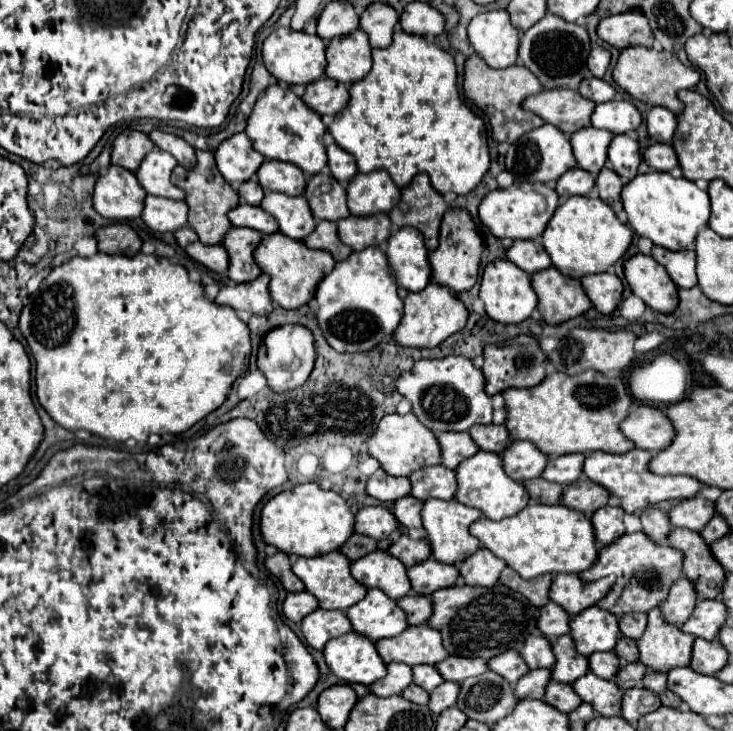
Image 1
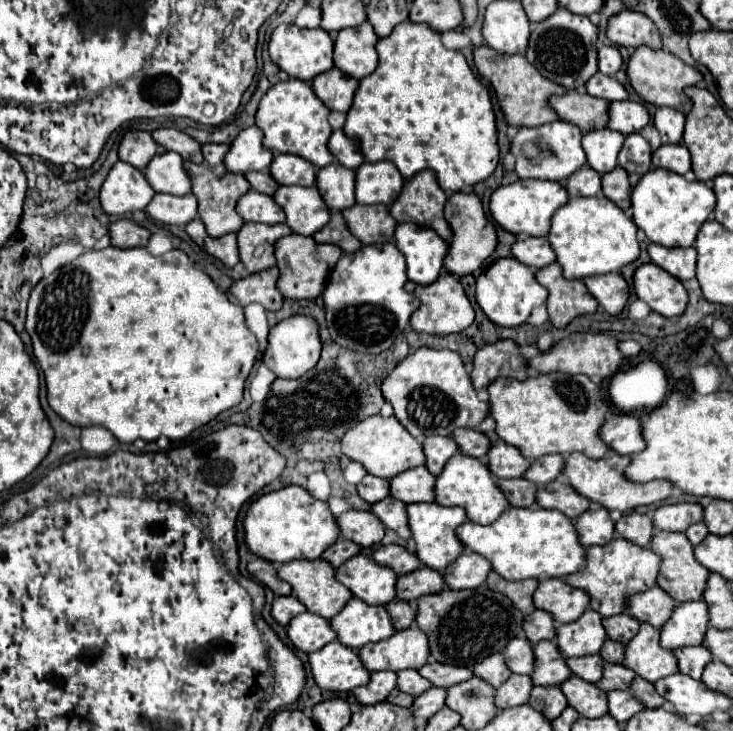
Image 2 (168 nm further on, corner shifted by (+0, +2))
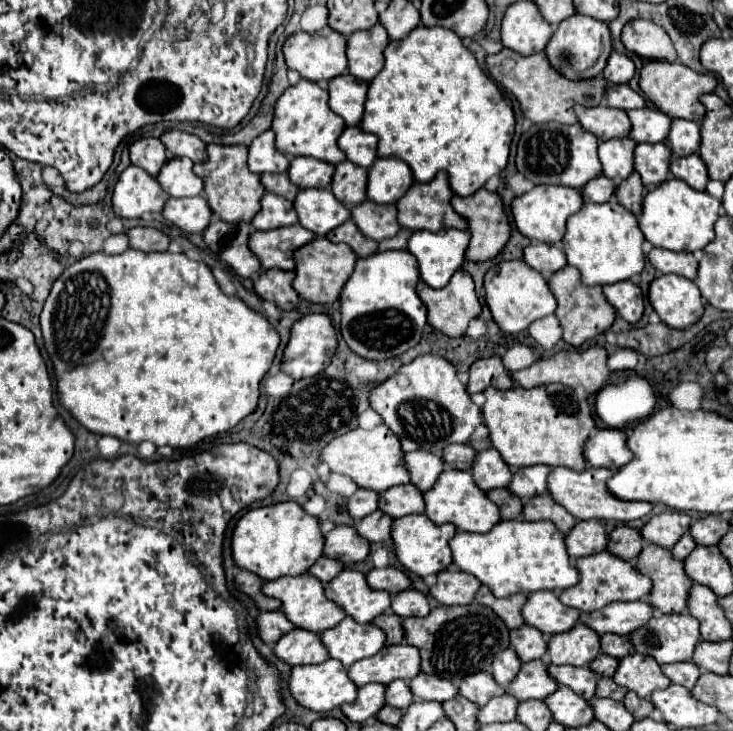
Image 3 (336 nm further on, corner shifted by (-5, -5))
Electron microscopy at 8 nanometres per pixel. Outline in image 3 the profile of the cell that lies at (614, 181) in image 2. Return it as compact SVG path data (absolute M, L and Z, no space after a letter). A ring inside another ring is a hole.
M633 172L629 178L621 180L617 184L617 192L615 192L615 200L621 202L621 206L625 206L629 212L633 212L635 216L641 214L641 200L643 200L643 184L641 184L641 176L637 176L637 172Z

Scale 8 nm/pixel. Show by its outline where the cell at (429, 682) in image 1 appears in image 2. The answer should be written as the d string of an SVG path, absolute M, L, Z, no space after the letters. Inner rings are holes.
M414 669L398 671L396 675L398 675L398 683L396 683L396 687L398 687L400 691L408 693L408 695L414 695L414 697L416 697L416 695L424 693L428 687L432 687L432 685L428 685L428 681L424 681L424 677L420 677Z

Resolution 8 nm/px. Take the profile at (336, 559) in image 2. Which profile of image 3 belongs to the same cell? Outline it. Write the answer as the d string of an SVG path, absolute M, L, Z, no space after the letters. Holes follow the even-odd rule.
M321 556L311 568L309 568L309 574L317 576L321 582L329 582L333 580L345 566L339 562L339 560L333 560L333 558L327 558L327 556Z

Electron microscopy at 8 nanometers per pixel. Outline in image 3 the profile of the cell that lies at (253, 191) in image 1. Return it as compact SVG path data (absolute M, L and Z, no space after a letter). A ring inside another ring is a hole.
M281 172L281 174L263 174L263 176L261 176L261 184L263 184L263 188L265 188L267 192L273 192L273 194L277 194L277 196L289 200L289 202L291 202L291 200L295 198L295 194L299 192L299 188L289 182L289 176L287 176L285 172Z

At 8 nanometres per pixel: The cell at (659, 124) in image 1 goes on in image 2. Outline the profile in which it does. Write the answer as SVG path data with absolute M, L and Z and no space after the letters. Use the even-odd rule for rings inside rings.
M660 107L654 115L654 125L660 133L662 143L680 143L682 141L682 133L684 133L684 121L686 115L672 109L672 107Z

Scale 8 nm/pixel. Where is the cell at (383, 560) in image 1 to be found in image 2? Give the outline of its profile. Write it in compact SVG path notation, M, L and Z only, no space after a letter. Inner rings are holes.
M354 555L336 569L336 579L368 605L386 605L396 597L396 575L366 555Z

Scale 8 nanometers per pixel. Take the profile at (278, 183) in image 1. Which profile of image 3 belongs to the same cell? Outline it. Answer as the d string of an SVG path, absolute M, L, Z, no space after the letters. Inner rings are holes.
M293 158L289 164L289 180L299 188L329 188L335 166L315 158Z

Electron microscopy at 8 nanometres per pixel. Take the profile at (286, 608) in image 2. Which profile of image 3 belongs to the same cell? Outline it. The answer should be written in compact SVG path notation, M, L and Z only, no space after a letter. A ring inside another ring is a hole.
M275 610L275 612L261 612L257 616L257 628L263 642L275 644L283 634L291 632L295 626L289 624L289 618L281 610Z

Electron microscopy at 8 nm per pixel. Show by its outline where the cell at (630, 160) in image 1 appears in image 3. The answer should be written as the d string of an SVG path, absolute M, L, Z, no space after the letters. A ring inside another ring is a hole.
M665 142L657 144L637 144L635 148L635 170L641 174L645 186L661 184L667 180L669 162L673 154L669 152Z

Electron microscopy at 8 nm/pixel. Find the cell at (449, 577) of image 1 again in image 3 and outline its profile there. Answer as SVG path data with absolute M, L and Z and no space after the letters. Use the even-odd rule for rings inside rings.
M409 588L405 592L399 592L395 596L395 602L391 604L393 612L401 618L407 618L407 616L425 616L429 614L429 596L415 590L415 588Z

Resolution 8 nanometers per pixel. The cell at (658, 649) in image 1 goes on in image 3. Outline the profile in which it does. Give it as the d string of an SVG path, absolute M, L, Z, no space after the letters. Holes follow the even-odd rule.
M639 652L629 654L619 662L613 680L627 690L637 692L641 698L649 698L655 690L663 690L671 684L671 680L661 672L661 666L651 656L641 656Z

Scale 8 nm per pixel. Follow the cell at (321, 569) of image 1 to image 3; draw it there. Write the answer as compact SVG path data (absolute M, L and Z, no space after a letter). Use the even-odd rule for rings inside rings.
M299 574L299 576L285 576L281 580L267 580L263 584L263 594L279 598L283 602L283 612L285 616L289 616L289 620L297 626L297 628L305 628L305 630L313 630L317 634L329 630L331 626L337 626L337 622L341 618L345 618L345 614L341 614L341 608L337 608L333 602L327 600L325 596L325 588L321 584L321 580L317 580L315 576L307 576L307 574Z

